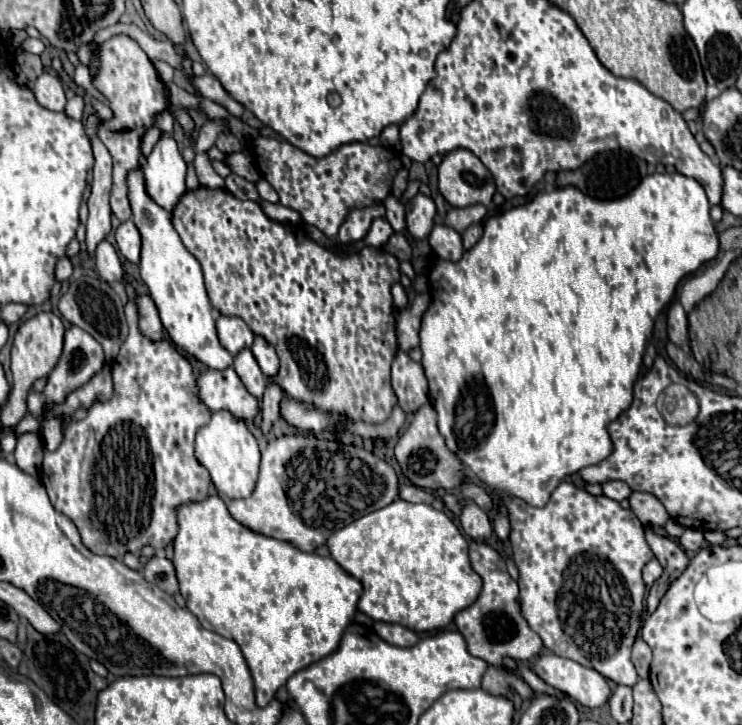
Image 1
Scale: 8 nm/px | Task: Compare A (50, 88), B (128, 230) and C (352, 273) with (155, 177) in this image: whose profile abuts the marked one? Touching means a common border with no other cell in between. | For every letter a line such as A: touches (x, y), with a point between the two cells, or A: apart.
A: apart
B: apart
C: touches (178, 200)

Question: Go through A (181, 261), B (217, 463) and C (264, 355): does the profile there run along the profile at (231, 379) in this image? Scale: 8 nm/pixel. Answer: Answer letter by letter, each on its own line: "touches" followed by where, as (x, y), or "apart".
A: touches (220, 369)
B: touches (230, 415)
C: apart

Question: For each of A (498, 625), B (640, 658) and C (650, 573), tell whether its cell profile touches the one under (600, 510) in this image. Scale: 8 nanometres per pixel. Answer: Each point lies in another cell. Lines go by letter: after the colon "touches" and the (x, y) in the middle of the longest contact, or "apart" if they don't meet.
A: touches (525, 618)
B: touches (631, 659)
C: touches (642, 572)

